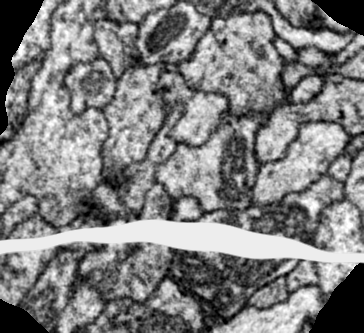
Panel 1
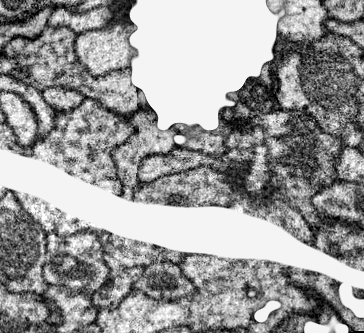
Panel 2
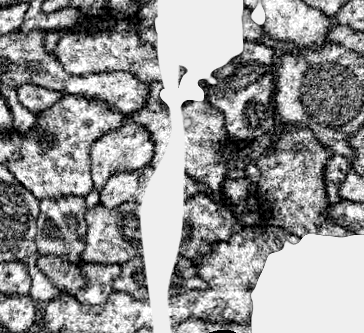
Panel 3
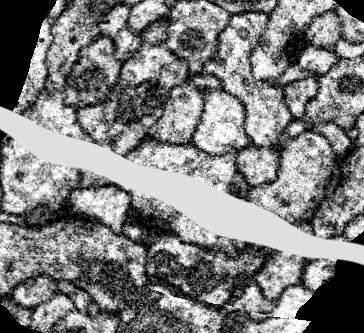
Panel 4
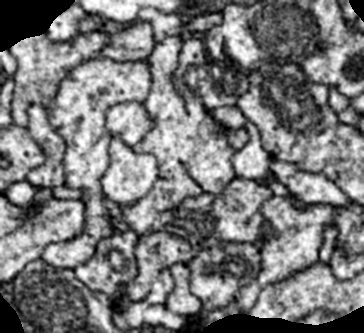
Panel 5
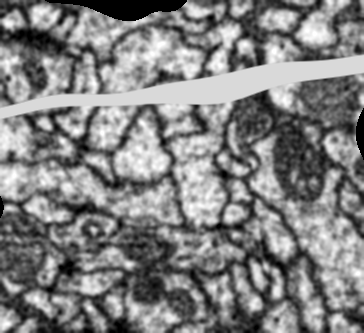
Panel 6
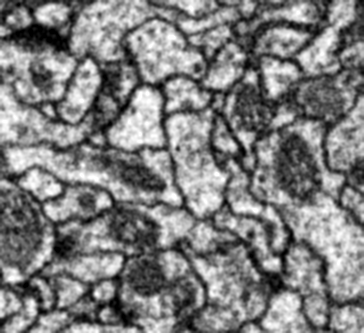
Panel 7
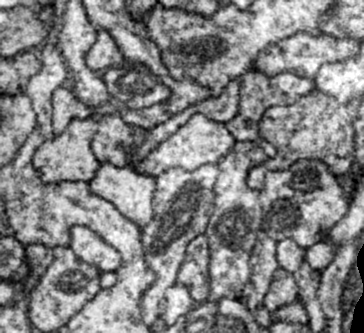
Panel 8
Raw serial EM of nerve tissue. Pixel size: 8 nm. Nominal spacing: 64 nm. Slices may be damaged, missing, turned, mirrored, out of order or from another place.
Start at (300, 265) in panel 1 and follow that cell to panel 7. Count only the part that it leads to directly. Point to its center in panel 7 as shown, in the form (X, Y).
(211, 42)

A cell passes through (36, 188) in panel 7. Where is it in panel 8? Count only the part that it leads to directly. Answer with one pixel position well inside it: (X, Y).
(180, 301)

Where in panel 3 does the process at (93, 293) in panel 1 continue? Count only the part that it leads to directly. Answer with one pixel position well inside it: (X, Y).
(355, 188)

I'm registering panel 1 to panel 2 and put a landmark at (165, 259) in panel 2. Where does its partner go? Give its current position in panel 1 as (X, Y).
(113, 99)

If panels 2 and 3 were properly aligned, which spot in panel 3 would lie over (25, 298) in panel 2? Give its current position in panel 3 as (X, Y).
(11, 267)

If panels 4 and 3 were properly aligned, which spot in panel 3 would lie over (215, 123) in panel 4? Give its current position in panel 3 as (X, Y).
(122, 150)

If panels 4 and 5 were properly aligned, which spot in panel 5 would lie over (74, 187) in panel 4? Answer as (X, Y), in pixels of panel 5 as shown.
(272, 195)

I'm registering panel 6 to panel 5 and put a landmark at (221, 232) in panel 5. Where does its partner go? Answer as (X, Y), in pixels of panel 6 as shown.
(178, 265)

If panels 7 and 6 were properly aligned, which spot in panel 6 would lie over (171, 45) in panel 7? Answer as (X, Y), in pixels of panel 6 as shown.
(170, 49)

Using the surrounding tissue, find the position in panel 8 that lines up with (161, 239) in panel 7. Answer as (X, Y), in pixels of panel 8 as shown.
(248, 192)

